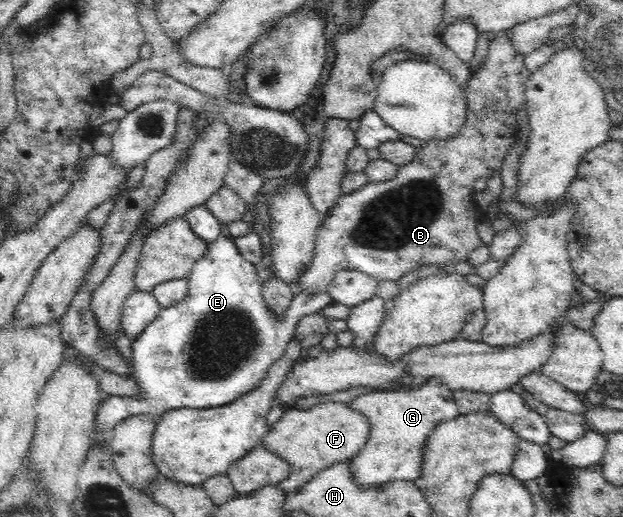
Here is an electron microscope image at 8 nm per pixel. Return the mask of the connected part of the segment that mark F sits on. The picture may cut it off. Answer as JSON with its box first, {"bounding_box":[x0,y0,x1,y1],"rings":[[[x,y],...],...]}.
{"bounding_box":[261,401,369,495],"rings":[[[327,401],[312,408],[286,409],[282,418],[269,427],[261,444],[290,463],[289,475],[277,484],[289,495],[308,484],[318,472],[357,456],[368,440],[369,430],[369,418],[341,401]]]}

